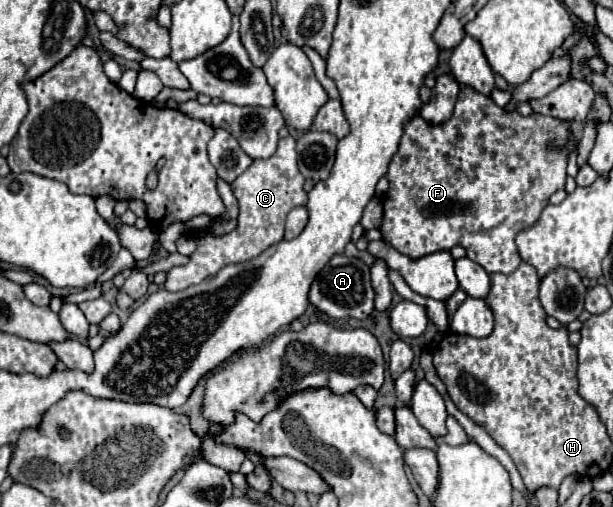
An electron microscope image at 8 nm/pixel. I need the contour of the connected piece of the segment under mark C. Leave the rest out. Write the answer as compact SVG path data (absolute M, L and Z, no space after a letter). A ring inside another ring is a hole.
M285 137L279 141L279 147L273 157L269 159L255 159L253 165L239 175L239 179L233 181L231 189L239 201L239 227L225 237L203 237L199 239L199 245L195 253L191 255L191 261L183 267L173 267L167 273L165 289L167 291L181 291L189 285L201 283L203 279L219 273L229 263L241 263L247 259L257 257L267 247L279 243L283 239L283 227L285 217L293 207L307 203L307 193L303 191L303 175L297 169L297 151L295 151L295 139Z

